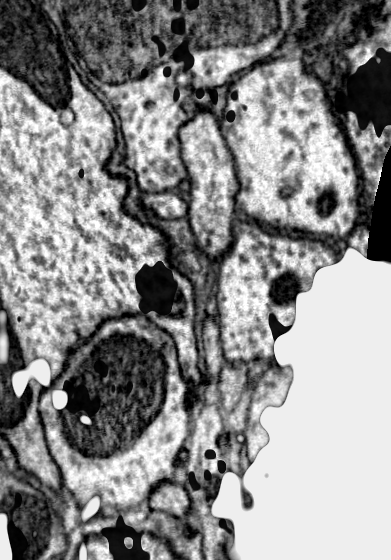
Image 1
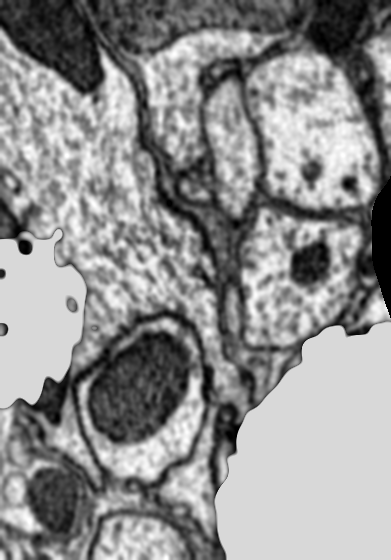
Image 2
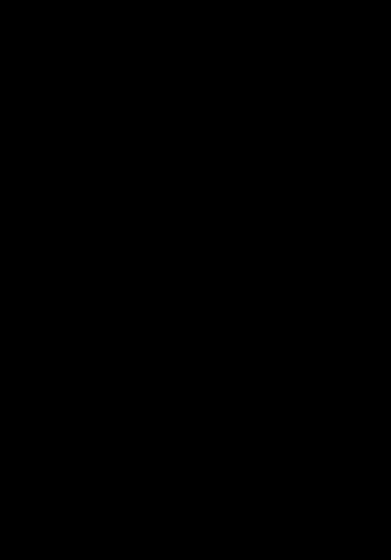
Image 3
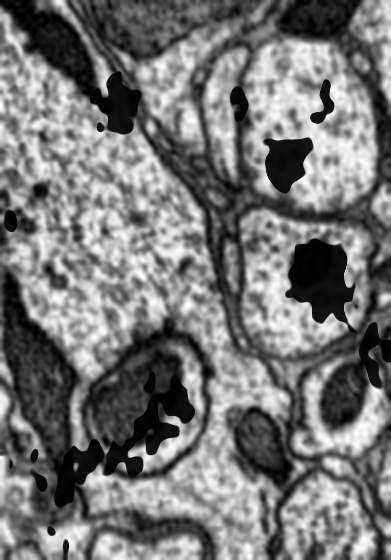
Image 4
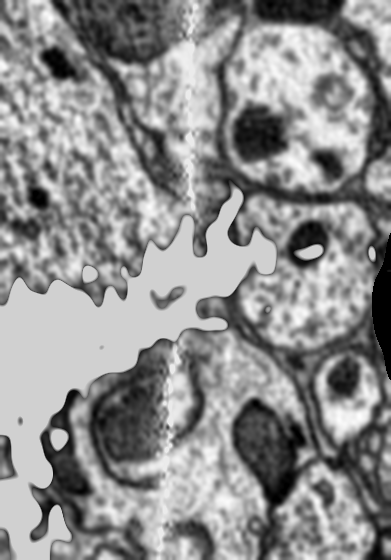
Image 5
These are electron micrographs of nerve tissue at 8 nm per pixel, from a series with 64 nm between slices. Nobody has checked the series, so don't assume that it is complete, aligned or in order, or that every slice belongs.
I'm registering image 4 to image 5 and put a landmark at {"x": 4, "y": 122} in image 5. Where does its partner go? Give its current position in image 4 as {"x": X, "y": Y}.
{"x": 6, "y": 109}

